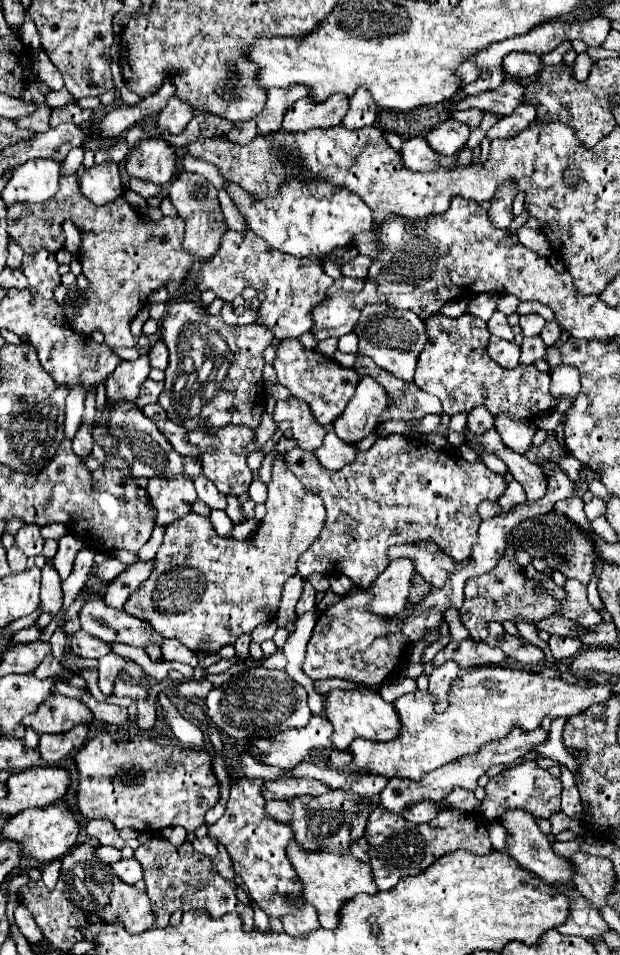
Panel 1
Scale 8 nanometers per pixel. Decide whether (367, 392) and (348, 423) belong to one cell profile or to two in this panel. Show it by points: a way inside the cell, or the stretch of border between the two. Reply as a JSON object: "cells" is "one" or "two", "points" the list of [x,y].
{"cells":"one","points":[[360,408]]}

